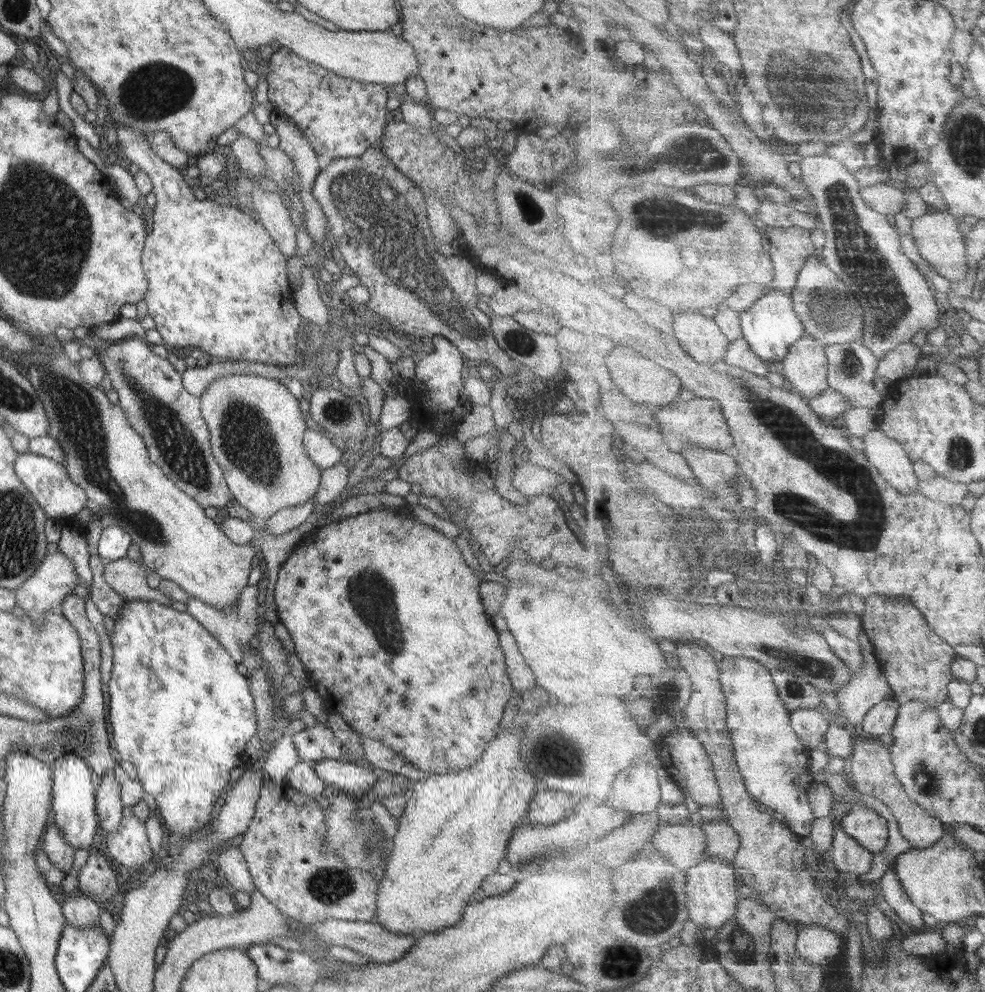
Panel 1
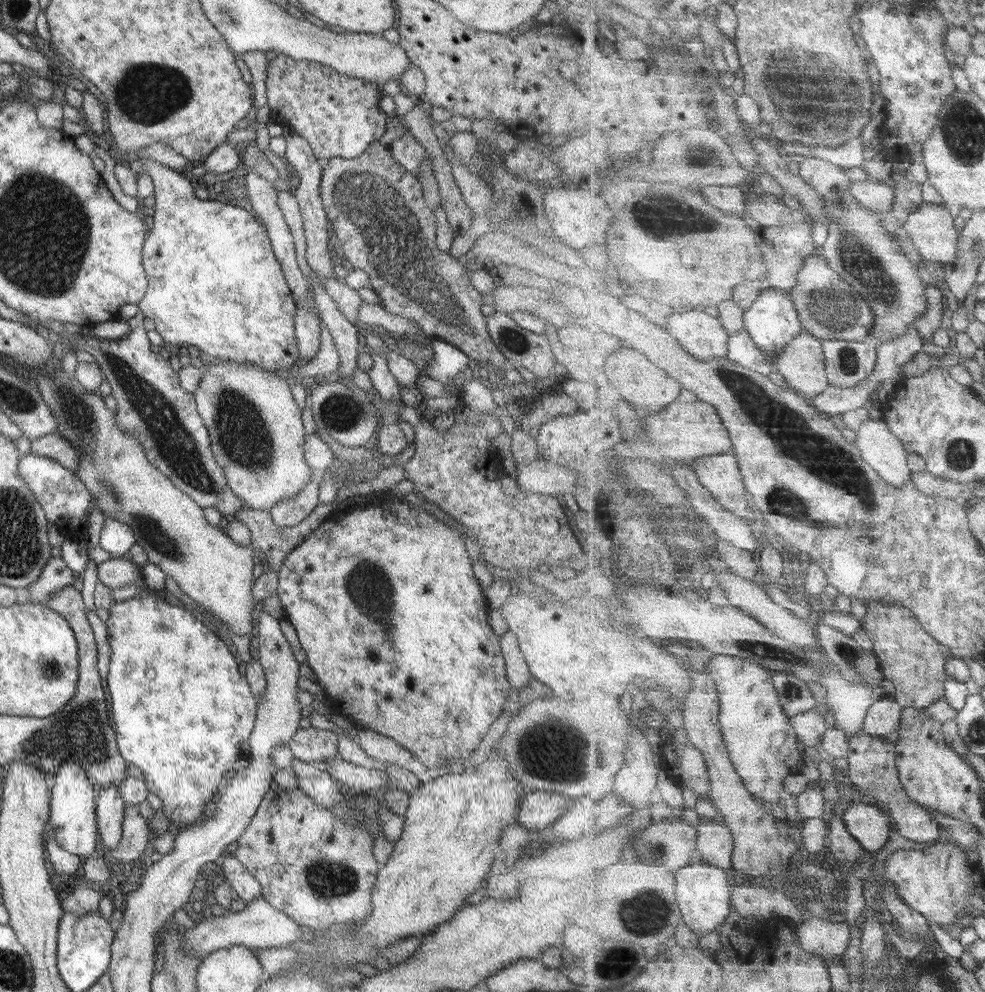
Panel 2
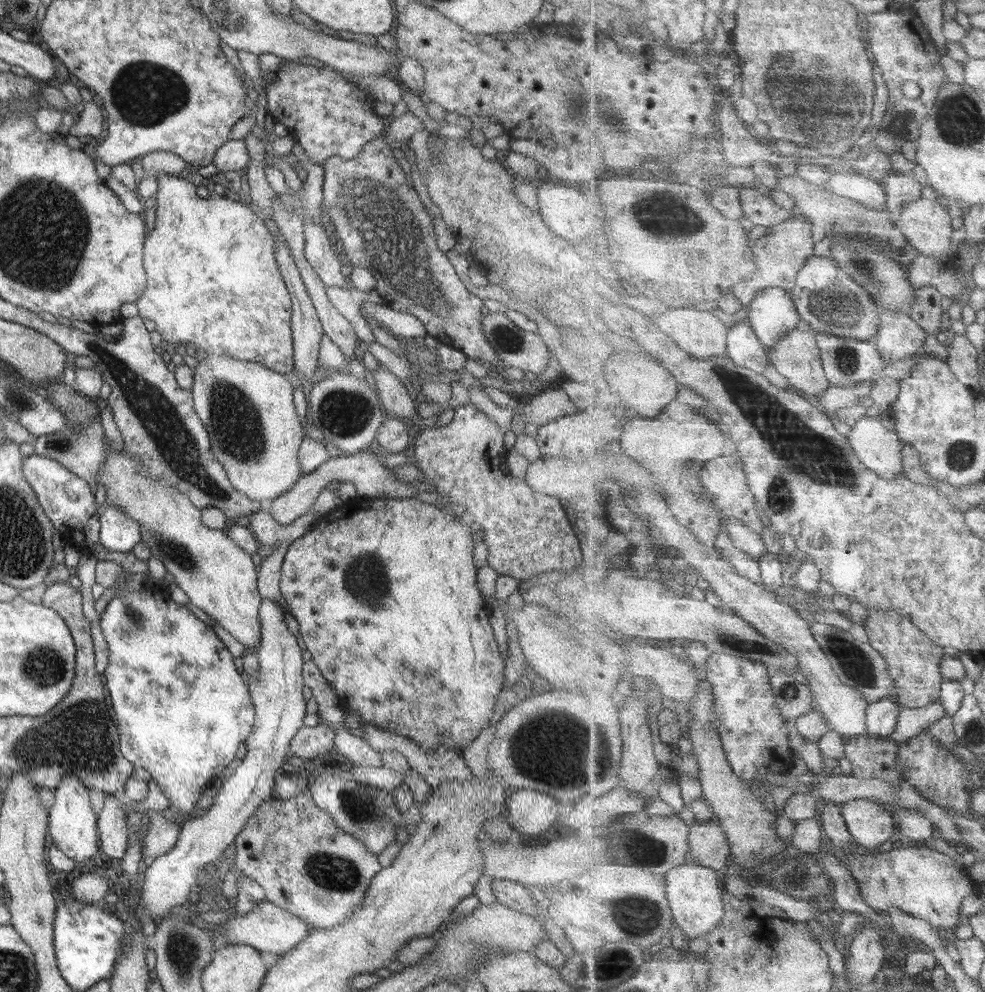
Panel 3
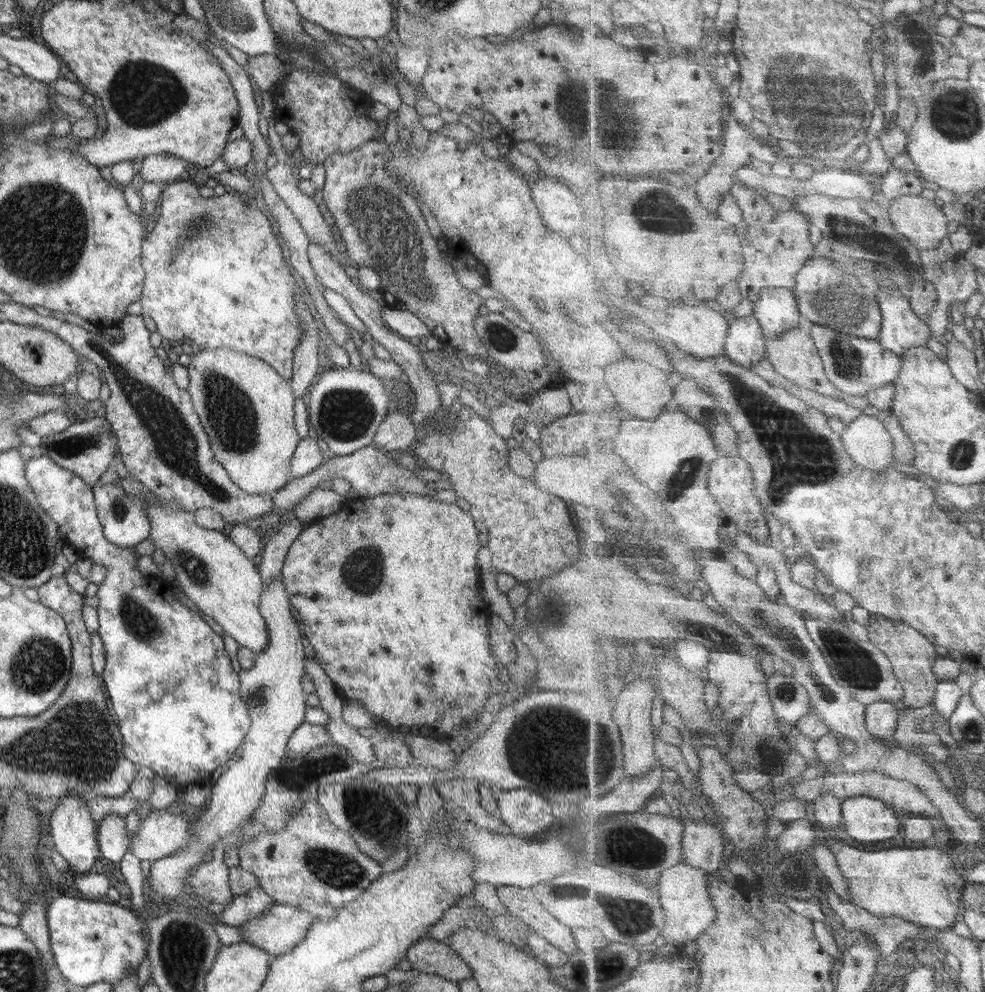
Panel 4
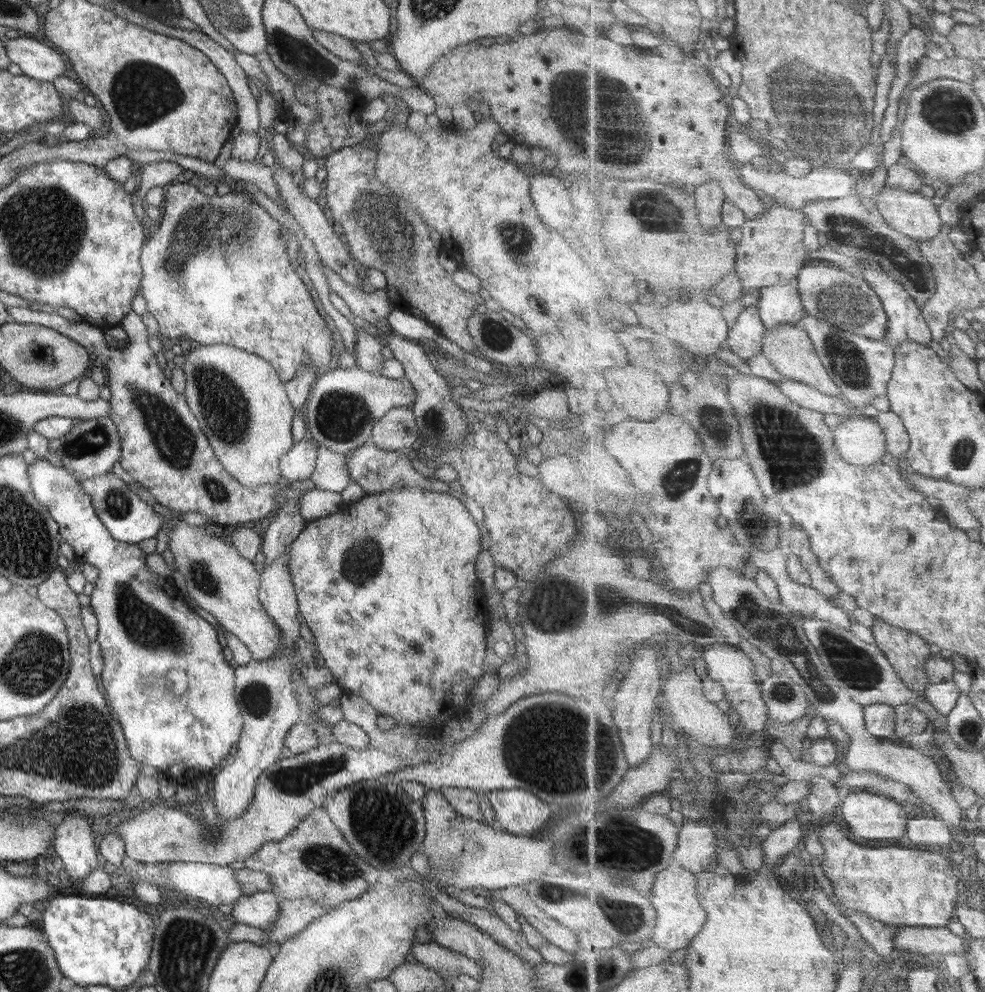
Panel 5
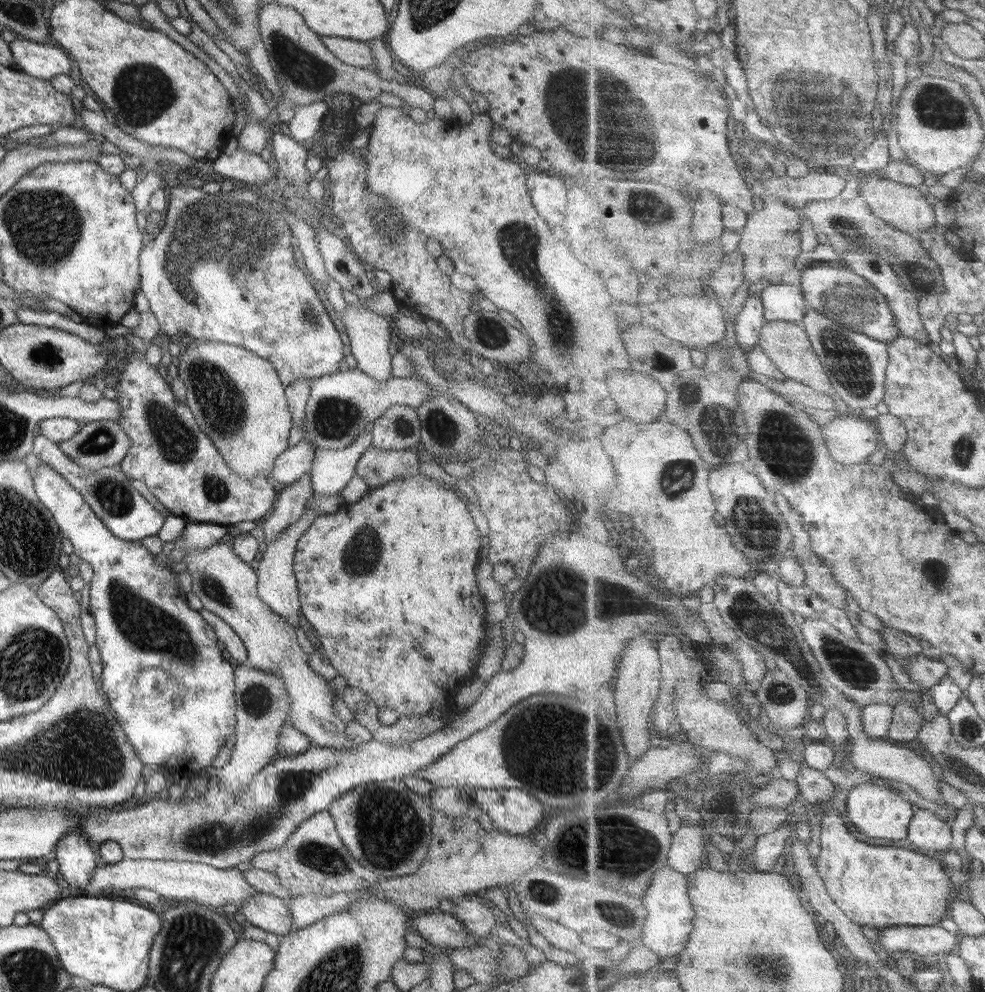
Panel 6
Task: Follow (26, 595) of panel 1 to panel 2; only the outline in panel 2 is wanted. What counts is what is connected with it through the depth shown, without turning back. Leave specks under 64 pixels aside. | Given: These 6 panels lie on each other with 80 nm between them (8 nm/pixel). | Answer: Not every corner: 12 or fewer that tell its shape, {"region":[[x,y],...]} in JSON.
{"region":[[51,556],[28,584],[27,602],[42,605],[78,575]]}

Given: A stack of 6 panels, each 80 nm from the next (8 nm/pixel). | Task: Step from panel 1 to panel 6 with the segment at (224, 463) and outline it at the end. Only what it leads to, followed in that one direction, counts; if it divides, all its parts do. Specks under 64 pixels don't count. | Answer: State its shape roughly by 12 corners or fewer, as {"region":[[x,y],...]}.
{"region":[[189,342],[184,404],[229,471],[268,477],[293,425],[273,366]]}

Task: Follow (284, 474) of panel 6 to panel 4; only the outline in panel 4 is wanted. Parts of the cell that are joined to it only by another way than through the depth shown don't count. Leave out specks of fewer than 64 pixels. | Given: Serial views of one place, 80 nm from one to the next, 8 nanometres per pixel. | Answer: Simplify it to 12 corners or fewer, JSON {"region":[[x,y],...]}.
{"region":[[312,435],[300,439],[289,461],[290,477],[318,468],[322,445]]}

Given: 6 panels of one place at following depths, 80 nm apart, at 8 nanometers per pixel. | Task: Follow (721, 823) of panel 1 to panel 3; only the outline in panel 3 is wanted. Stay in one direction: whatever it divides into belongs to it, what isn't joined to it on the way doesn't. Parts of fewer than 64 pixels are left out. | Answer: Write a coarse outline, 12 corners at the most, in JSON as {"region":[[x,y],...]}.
{"region":[[714,822],[689,828],[691,860],[723,873],[730,846]]}

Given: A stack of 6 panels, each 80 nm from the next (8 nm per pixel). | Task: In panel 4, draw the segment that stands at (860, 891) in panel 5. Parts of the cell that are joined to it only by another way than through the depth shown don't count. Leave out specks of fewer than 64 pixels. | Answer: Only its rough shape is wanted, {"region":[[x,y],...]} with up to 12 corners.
{"region":[[831,835],[851,904],[945,929],[968,883],[937,844],[878,852]]}

